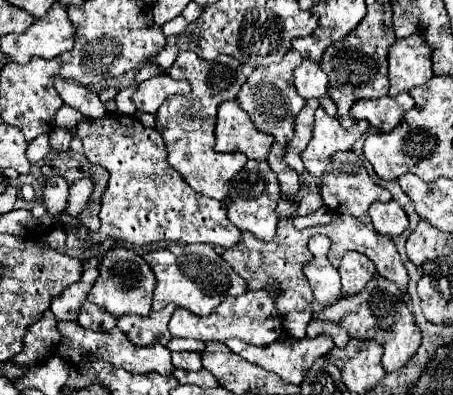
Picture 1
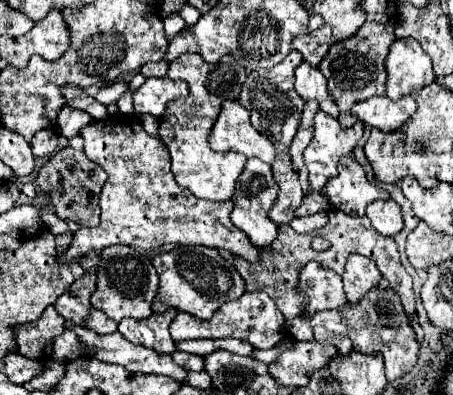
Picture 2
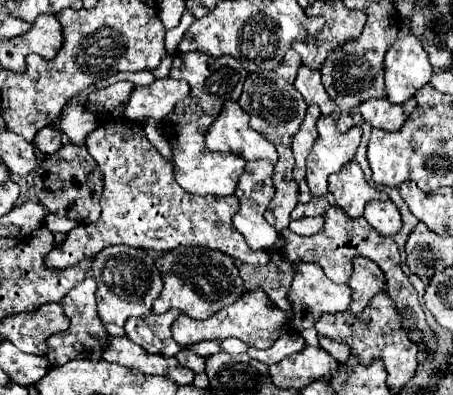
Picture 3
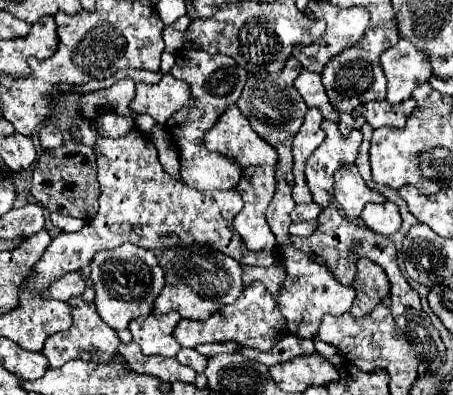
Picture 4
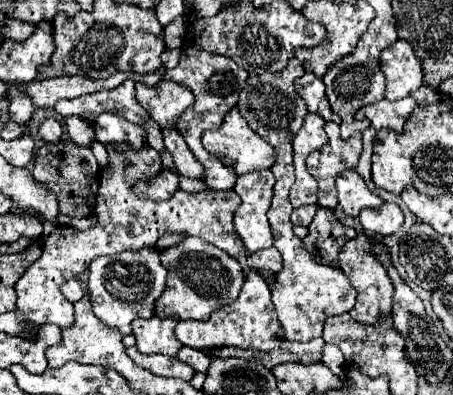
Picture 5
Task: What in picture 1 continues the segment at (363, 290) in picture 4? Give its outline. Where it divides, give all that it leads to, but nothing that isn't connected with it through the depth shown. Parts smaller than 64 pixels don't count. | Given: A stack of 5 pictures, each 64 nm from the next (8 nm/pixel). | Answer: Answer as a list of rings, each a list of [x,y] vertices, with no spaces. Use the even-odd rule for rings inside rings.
[[[346,252],[342,256],[342,262],[338,266],[340,278],[342,278],[342,292],[344,294],[356,294],[372,276],[376,276],[376,268],[370,258],[366,258],[360,252]]]

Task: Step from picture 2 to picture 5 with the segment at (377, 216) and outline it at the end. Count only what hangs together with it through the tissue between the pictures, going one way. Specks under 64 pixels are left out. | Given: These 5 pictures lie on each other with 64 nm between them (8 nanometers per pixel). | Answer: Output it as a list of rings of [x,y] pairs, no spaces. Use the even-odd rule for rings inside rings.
[[[384,202],[380,208],[364,208],[358,218],[368,234],[380,234],[380,236],[390,236],[398,232],[400,226],[404,224],[404,216],[398,204],[392,202]]]

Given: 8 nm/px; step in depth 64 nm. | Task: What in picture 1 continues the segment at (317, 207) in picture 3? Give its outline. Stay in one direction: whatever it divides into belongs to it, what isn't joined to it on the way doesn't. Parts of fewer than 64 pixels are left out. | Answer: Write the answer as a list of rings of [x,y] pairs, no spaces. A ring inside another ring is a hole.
[[[312,192],[312,194],[306,194],[300,204],[298,204],[298,216],[306,216],[310,212],[316,212],[318,208],[322,208],[324,202],[322,202],[322,196],[318,192]]]

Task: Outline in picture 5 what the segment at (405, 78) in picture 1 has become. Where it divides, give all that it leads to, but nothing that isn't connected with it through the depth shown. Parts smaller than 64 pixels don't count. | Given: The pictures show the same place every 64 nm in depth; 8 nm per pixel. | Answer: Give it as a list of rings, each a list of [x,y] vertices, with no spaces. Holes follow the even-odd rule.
[[[398,40],[380,54],[380,68],[386,76],[386,98],[400,100],[422,86],[422,62],[406,40]]]

